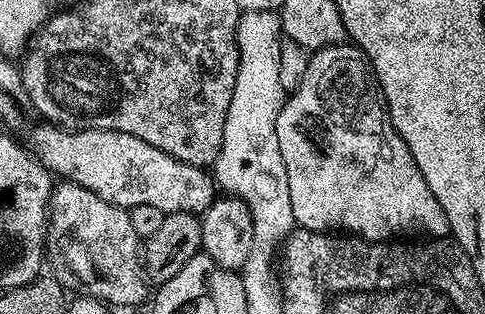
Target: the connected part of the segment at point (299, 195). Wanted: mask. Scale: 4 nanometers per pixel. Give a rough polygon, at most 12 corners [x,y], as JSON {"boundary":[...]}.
{"boundary":[[349,41],[276,117],[292,217],[367,243],[450,235]]}

